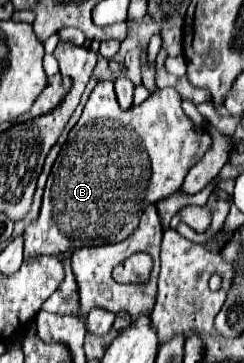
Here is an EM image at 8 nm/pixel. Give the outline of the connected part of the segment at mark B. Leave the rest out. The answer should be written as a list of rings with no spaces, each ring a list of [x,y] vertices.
[[[99,82],[53,164],[39,218],[25,228],[25,260],[125,240],[137,228],[147,204],[181,188],[187,172],[203,158],[211,142],[209,132],[195,126],[183,112],[177,90],[157,90],[143,104],[121,110],[113,82]]]

